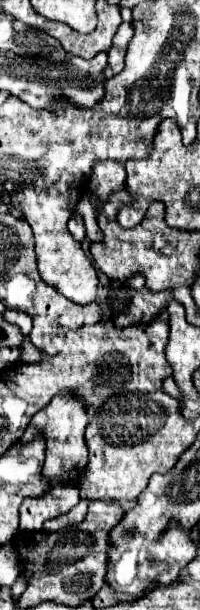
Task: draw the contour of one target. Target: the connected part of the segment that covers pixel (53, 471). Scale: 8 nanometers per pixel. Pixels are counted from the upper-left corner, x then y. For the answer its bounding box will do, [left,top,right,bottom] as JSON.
[20,390,88,480]

